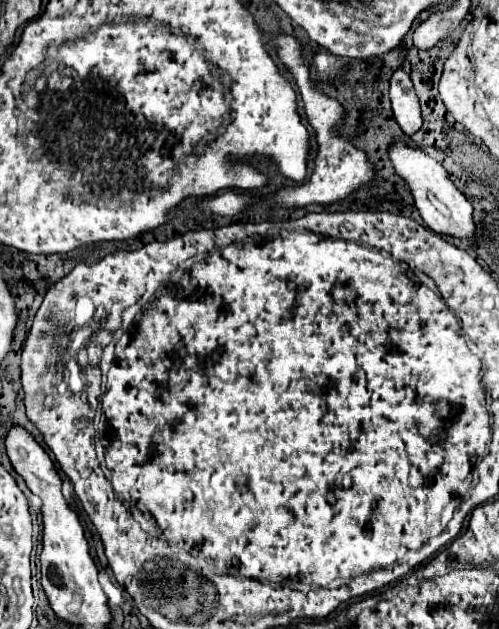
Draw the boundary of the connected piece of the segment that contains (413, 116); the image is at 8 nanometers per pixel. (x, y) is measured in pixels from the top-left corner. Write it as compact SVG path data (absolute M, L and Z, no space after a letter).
M397 69L397 73L393 73L389 97L391 97L395 121L399 123L401 131L411 137L413 133L417 133L421 129L423 119L421 119L419 99L415 95L411 77L403 69Z

